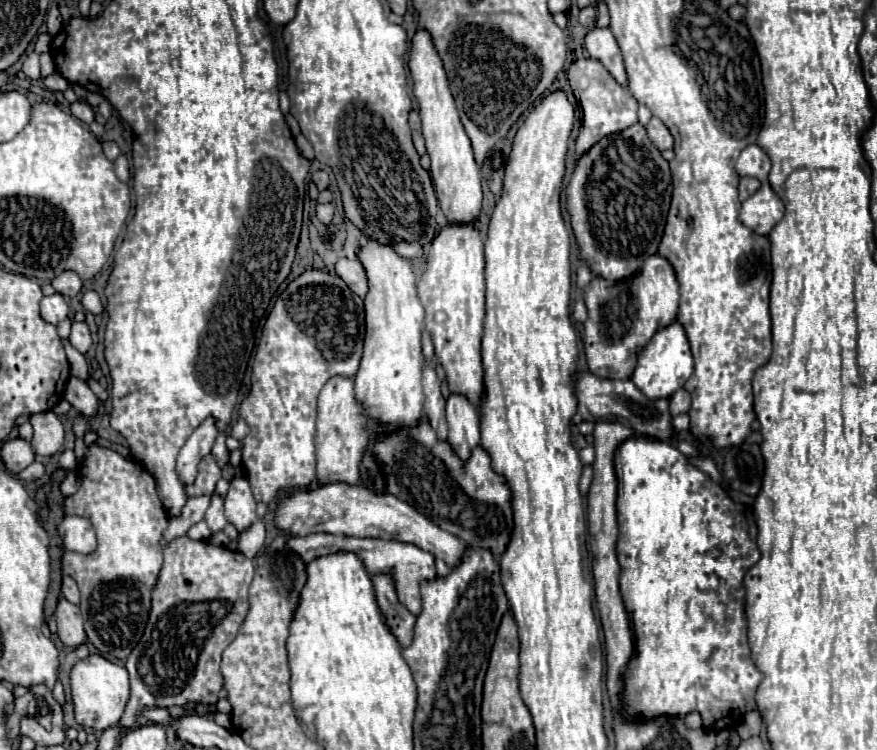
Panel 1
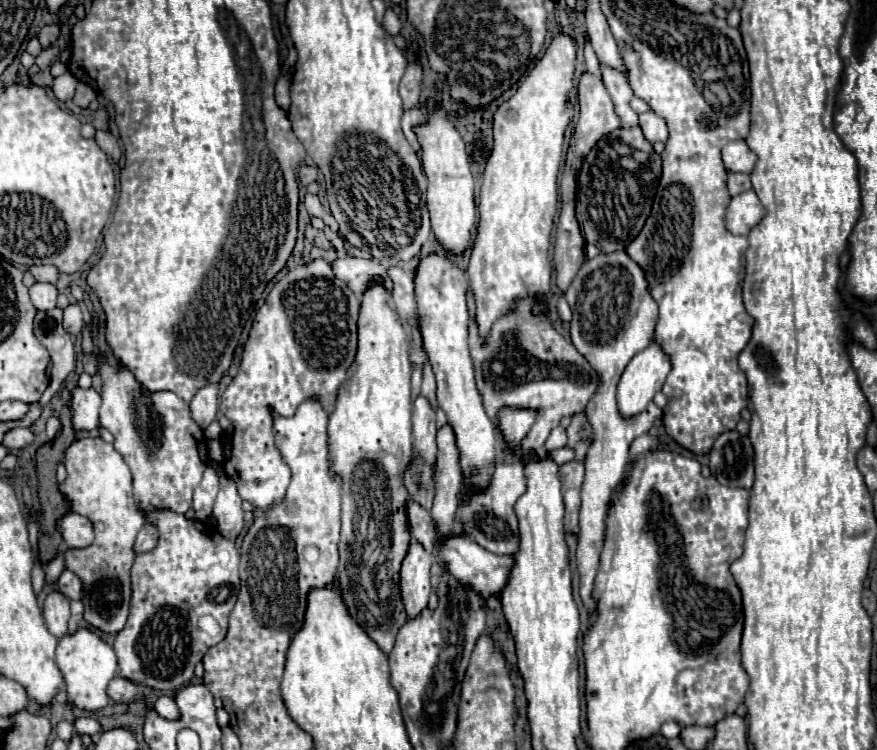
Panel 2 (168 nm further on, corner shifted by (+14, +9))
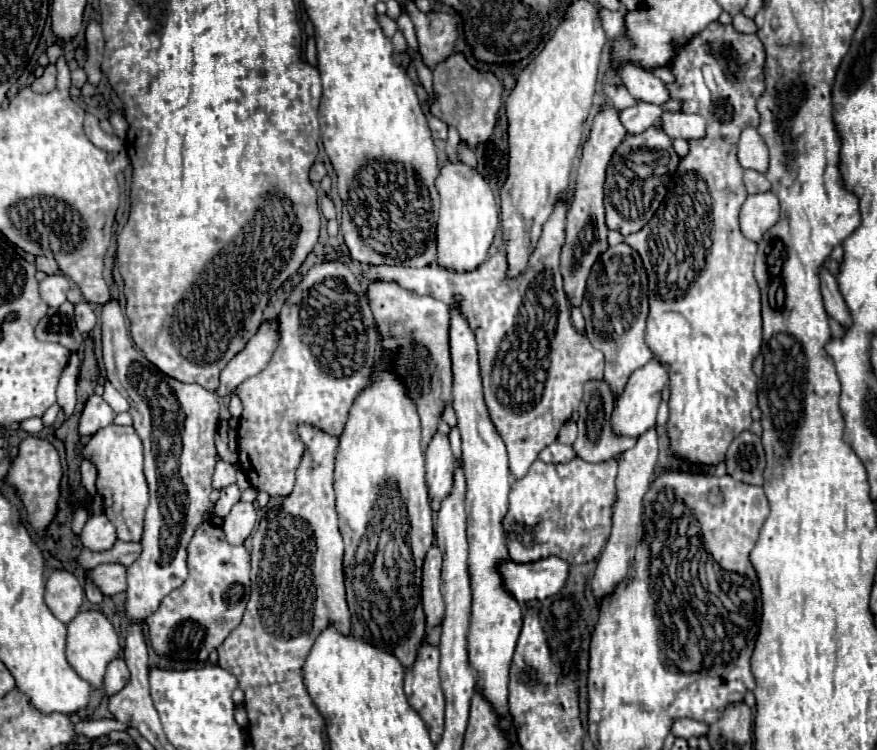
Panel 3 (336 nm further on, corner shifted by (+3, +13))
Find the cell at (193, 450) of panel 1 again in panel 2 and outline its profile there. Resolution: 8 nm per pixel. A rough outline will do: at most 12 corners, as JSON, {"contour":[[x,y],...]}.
{"contour":[[220,384],[204,386],[190,402],[192,420],[206,430],[218,414]]}

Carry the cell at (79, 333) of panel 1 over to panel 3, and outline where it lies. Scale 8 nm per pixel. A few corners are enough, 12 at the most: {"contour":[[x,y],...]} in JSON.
{"contour":[[87,302],[75,306],[75,322],[81,334],[95,326],[95,312]]}

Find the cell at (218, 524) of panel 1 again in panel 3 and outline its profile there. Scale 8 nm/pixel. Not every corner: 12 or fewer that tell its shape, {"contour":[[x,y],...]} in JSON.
{"contour":[[225,460],[217,462],[213,488],[235,482],[239,468]]}

